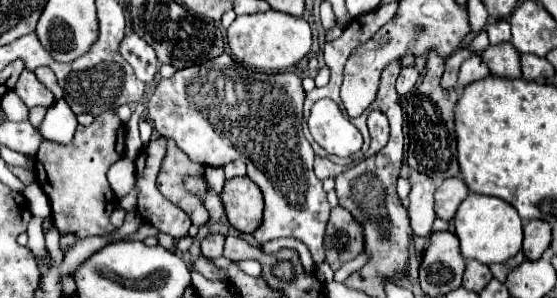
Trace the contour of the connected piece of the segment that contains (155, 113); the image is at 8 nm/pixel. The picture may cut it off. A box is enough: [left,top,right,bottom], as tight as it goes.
[148,53,330,265]

